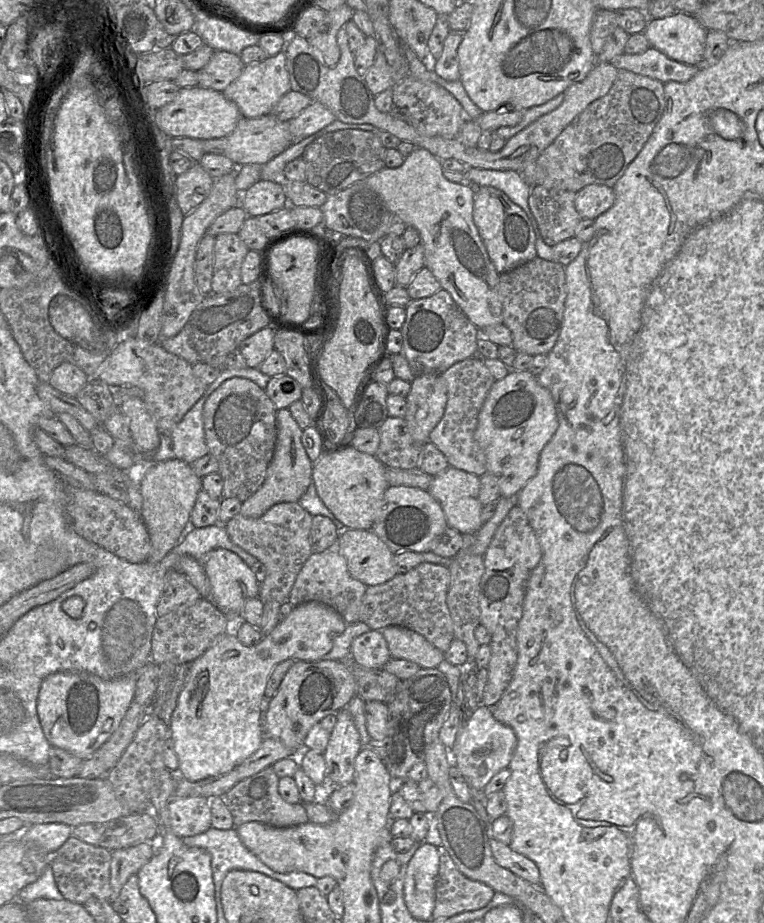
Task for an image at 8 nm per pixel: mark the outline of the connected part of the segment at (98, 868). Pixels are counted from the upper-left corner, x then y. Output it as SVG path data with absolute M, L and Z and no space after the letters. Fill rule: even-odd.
M71 835L51 856L51 867L56 885L63 899L84 905L90 898L113 902L110 884L111 851L91 845Z

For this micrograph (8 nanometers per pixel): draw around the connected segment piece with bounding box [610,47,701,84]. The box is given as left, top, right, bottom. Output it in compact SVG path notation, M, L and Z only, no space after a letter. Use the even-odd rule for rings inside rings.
M654 47L641 54L623 53L610 61L617 69L625 69L636 74L656 79L660 82L687 82L701 68L675 61Z

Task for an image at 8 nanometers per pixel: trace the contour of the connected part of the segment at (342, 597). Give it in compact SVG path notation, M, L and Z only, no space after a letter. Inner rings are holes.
M338 539L320 553L312 552L299 571L290 591L288 602L294 607L304 602L317 601L336 610L347 624L361 622L360 608L367 586L353 578L340 550Z

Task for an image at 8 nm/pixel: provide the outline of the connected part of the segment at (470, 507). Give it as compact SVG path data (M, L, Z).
M448 467L433 477L428 492L439 502L449 527L461 534L475 534L483 525L479 477Z

